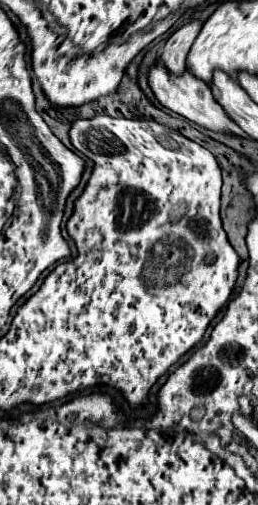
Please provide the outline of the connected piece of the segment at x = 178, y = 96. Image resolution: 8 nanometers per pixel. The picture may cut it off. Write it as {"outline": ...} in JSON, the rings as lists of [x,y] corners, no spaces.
{"outline":[[[155,65],[149,71],[149,85],[151,85],[155,97],[161,101],[161,105],[167,107],[167,109],[171,109],[173,113],[177,113],[177,115],[189,119],[191,123],[195,123],[199,127],[205,127],[209,131],[223,133],[223,135],[237,135],[231,129],[233,123],[229,121],[229,117],[225,117],[225,109],[221,109],[221,105],[217,105],[217,99],[213,97],[211,87],[207,83],[199,81],[197,77],[193,77],[189,71],[185,71],[181,77],[177,77],[177,75],[167,73],[165,67]]]}

